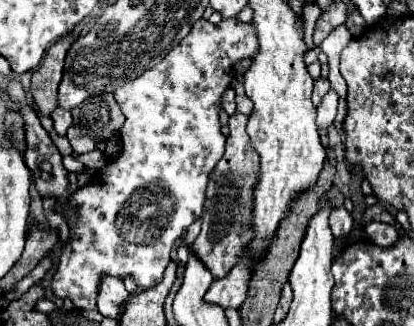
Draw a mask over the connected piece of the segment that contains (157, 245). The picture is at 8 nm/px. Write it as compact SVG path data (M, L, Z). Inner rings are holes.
M236 18L222 20L218 26L208 20L198 20L190 34L160 64L114 90L114 98L126 116L120 128L122 150L104 170L94 174L90 186L72 194L72 202L80 206L80 218L76 222L68 220L70 240L62 246L60 262L52 276L54 296L70 298L76 310L94 310L104 276L120 280L130 276L140 288L156 286L162 280L176 240L202 214L208 174L224 154L226 136L220 132L218 110L220 98L234 78L234 64L242 58L252 58L256 52L258 40L252 24L240 24Z

